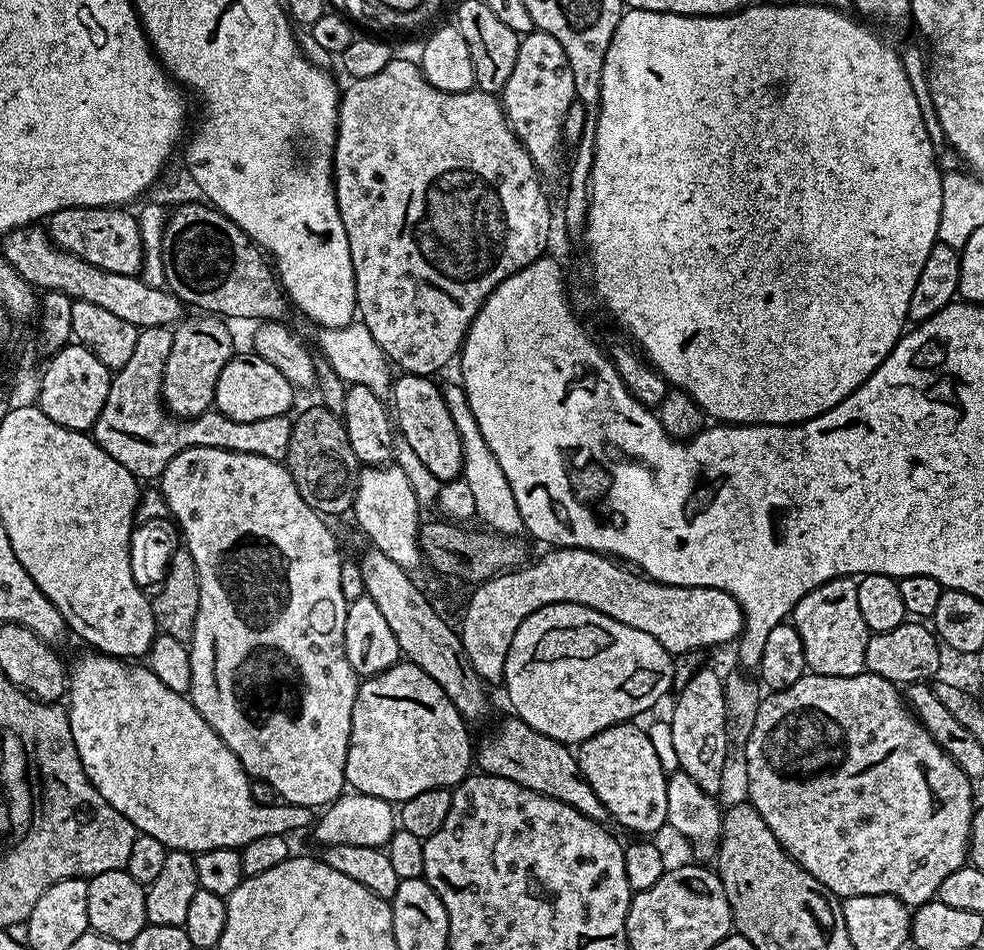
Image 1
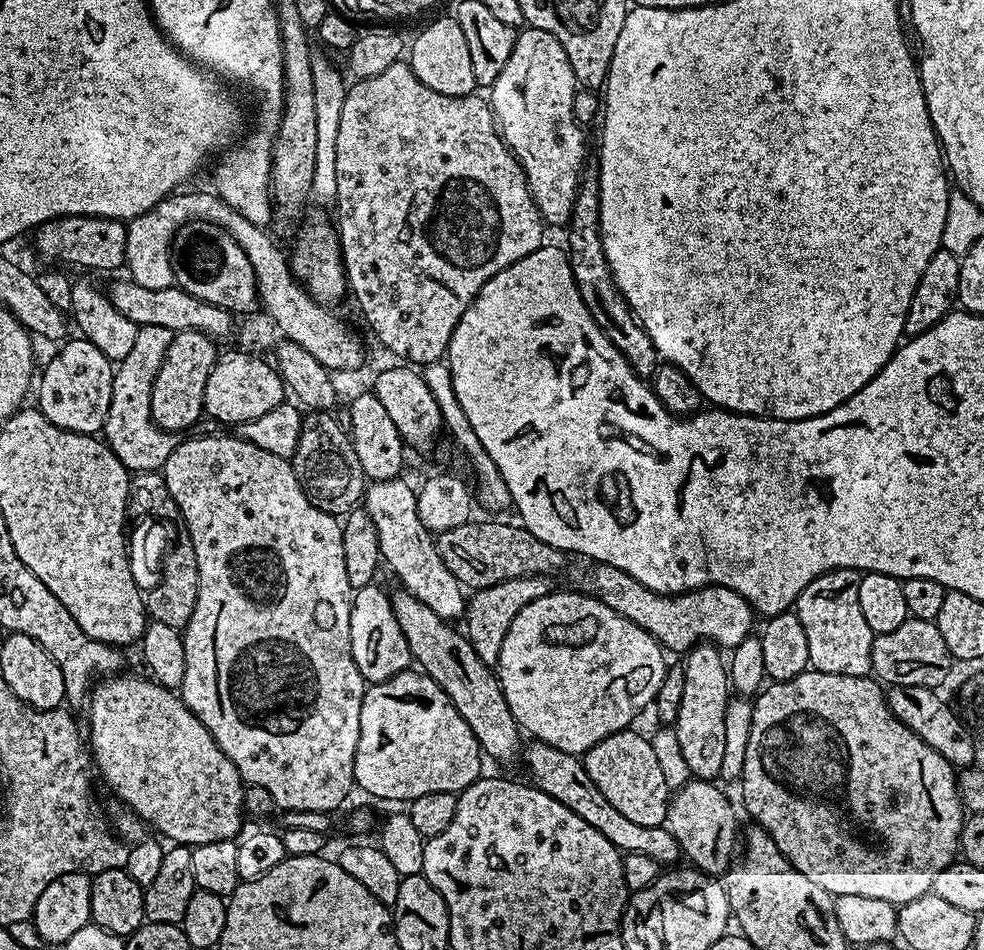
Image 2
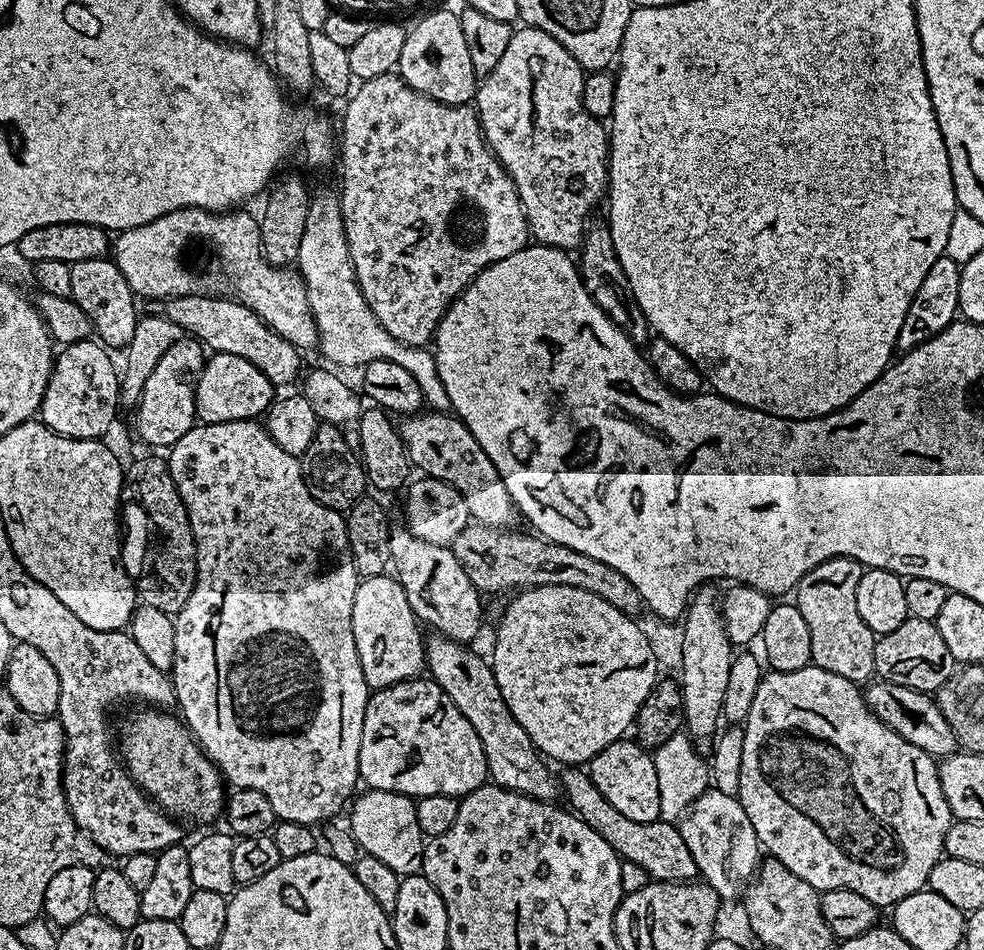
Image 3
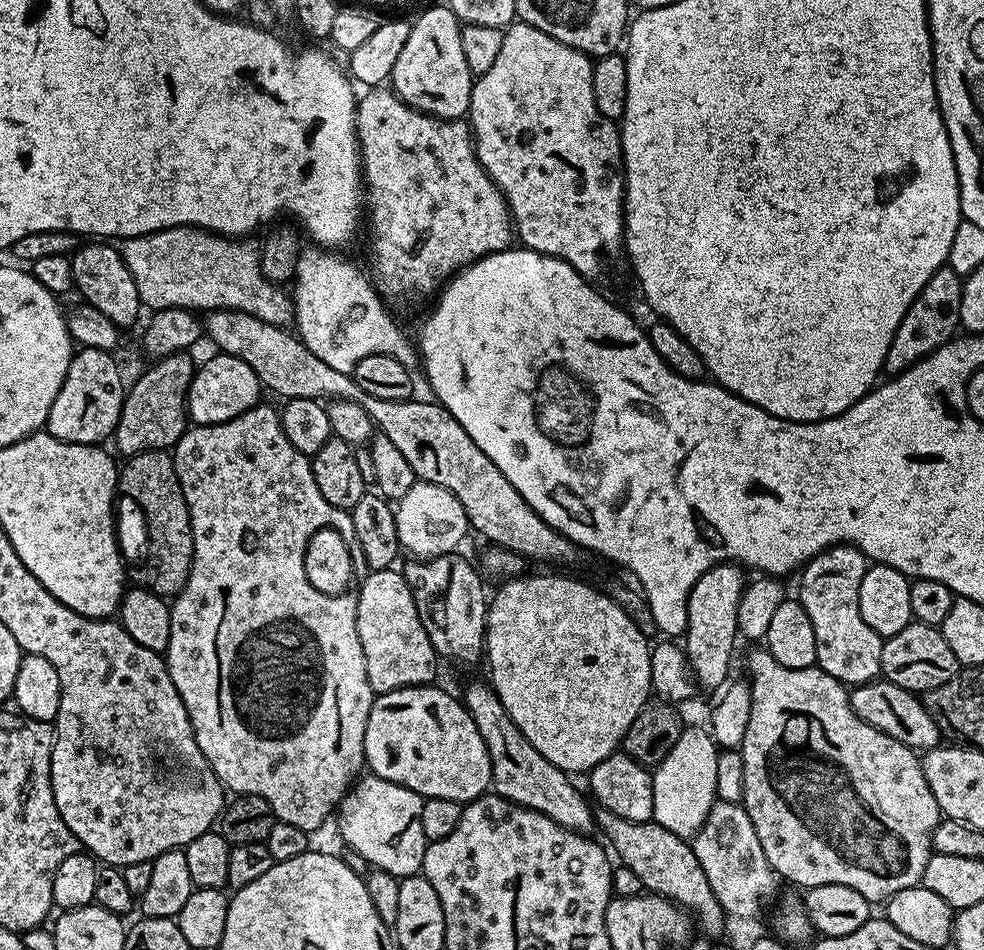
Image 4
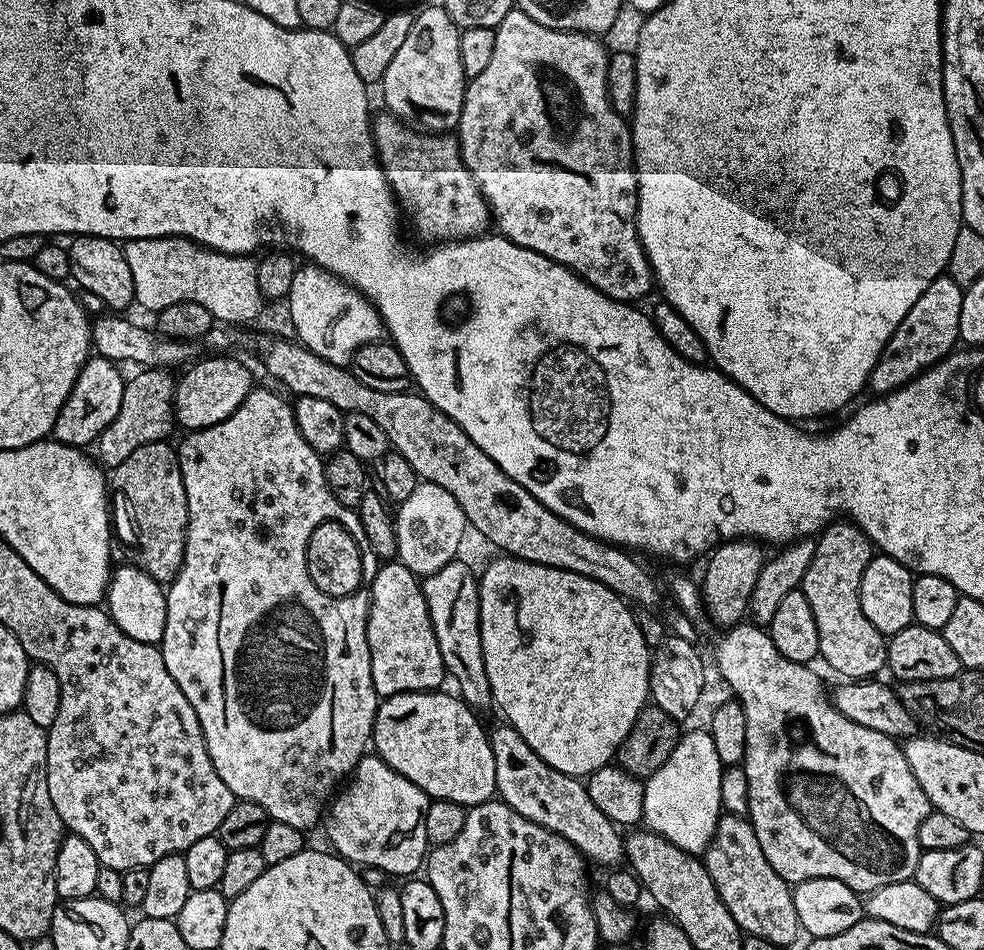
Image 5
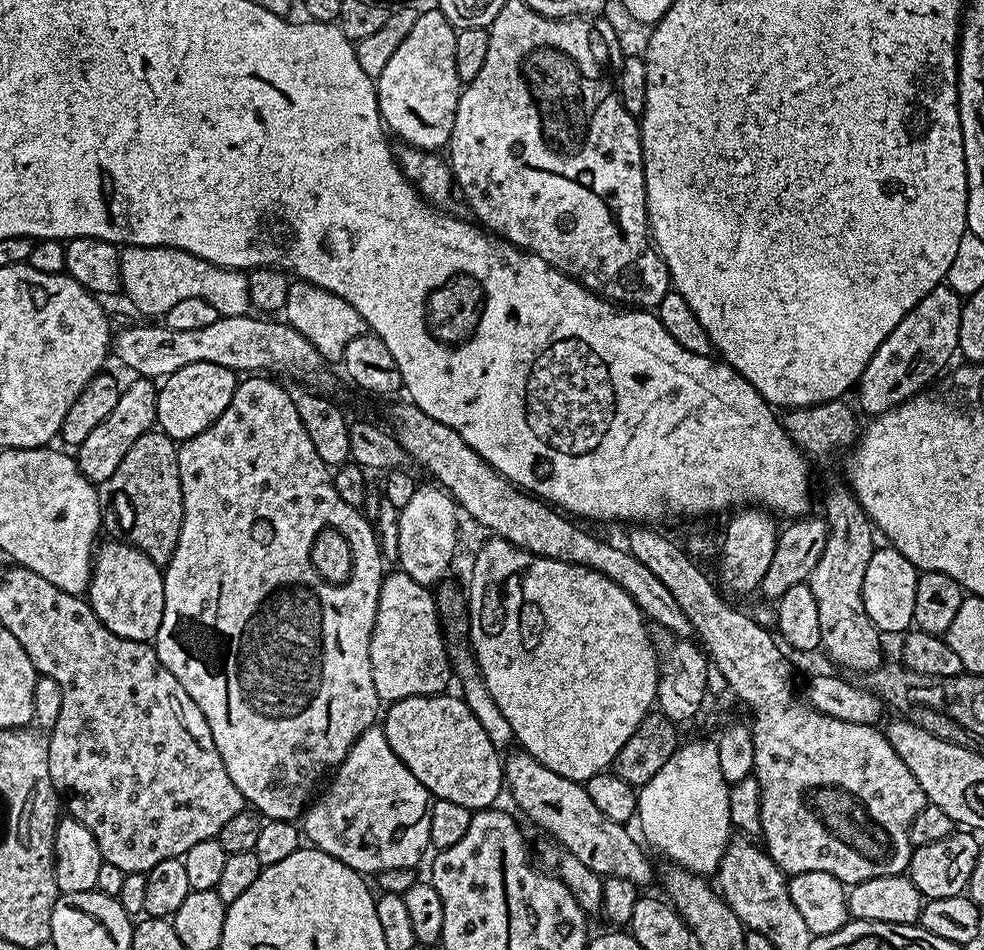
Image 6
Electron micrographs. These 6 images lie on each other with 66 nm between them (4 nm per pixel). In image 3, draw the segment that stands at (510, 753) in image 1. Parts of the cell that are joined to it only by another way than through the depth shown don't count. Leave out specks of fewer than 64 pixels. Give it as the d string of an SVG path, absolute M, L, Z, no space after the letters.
M565 767L559 773L558 784L562 789L562 796L568 799L567 807L575 812L582 822L586 822L590 830L598 830L598 834L602 834L602 838L610 842L621 860L634 862L634 866L646 870L648 877L656 882L679 884L697 879L693 855L683 842L682 834L675 823L661 819L654 822L634 822L634 818L626 818L626 814L621 814L617 808L610 806L610 802L606 802L606 798L602 798L602 790L594 786L583 767Z

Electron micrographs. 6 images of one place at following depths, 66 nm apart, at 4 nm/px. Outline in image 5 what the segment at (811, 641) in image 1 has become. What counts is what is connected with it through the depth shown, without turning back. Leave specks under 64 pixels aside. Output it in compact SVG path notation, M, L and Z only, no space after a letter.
M833 522L819 533L816 553L804 575L806 601L818 628L819 659L825 660L848 682L867 680L884 672L888 662L888 640L862 614L860 587L862 574L872 561L874 545L868 535L851 522Z

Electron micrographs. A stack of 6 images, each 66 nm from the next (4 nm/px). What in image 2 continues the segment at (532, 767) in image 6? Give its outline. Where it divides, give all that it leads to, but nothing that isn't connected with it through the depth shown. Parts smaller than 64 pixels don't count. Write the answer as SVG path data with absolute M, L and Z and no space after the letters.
M396 590L391 593L392 609L406 634L406 646L410 646L413 661L422 669L425 676L434 678L438 686L450 698L450 702L462 714L466 726L474 730L481 753L500 764L508 764L522 752L522 729L512 716L510 706L500 689L497 673L474 654L474 646L463 631L455 632L449 621L438 618L428 606L415 600L408 592Z

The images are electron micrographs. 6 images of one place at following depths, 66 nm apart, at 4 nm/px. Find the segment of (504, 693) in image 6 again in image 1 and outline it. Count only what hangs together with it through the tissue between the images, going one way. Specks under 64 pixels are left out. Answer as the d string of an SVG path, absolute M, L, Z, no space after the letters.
M551 604L542 606L534 610L534 614L528 615L518 626L518 634L514 634L514 639L510 642L510 650L506 654L506 670L502 688L508 691L508 700L512 703L512 708L517 717L526 722L534 730L546 734L555 740L562 740L569 746L579 746L586 738L598 734L615 724L622 724L631 721L632 716L638 716L658 703L660 698L668 691L670 692L673 682L673 657L665 650L660 642L653 635L642 630L634 630L634 626L626 626L614 618L606 618L606 614L598 614L598 610L590 610L590 606L581 604Z

